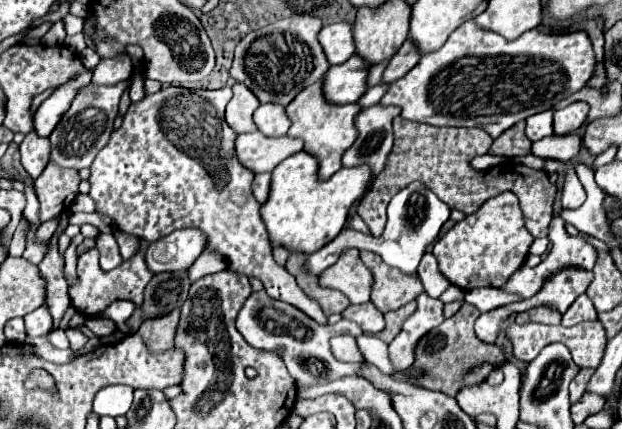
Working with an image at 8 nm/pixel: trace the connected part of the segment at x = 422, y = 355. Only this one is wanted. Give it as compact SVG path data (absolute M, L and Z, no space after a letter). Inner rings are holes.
M463 303L463 307L453 317L445 319L439 327L429 331L419 341L417 359L415 359L413 367L421 369L423 375L417 377L417 379L409 379L405 373L397 373L393 377L401 379L401 381L415 383L415 385L421 385L421 387L429 387L433 391L441 391L441 393L451 395L451 397L455 397L461 387L477 385L477 383L485 381L485 377L493 369L497 369L497 367L501 367L501 363L505 363L505 353L503 353L501 347L483 343L481 339L475 337L473 323L479 315L481 315L481 311L477 307L473 307L469 303ZM425 379L429 379L429 383L425 383Z

